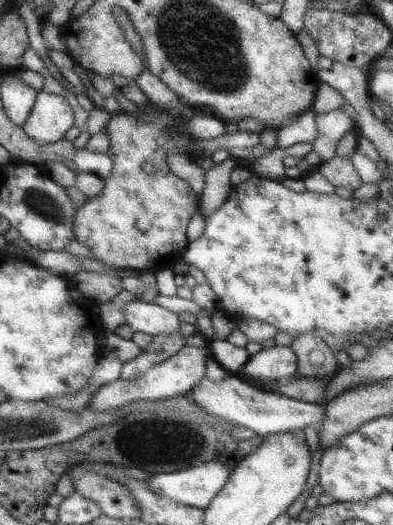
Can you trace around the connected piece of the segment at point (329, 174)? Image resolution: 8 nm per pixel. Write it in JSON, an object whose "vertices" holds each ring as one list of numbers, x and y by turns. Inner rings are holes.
{"vertices":[[336,155,330,160,323,161,319,165,319,171,335,188,345,187,345,189,355,191,363,185,363,182,361,182,362,177,355,169,353,162,344,157]]}

